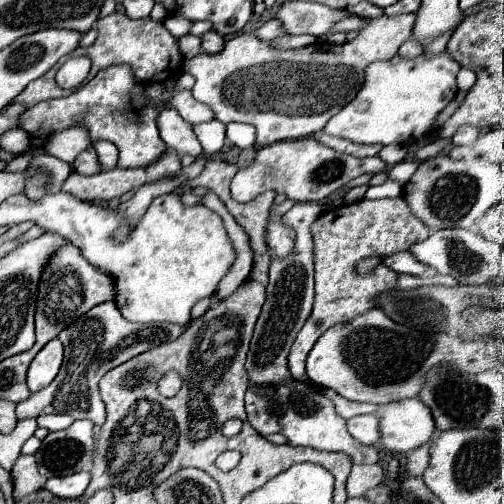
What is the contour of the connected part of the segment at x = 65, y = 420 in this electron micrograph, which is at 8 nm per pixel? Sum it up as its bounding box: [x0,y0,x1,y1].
[38,414,74,432]

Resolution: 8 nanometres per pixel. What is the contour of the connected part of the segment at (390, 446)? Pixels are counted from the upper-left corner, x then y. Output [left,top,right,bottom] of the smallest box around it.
[376,398,436,452]

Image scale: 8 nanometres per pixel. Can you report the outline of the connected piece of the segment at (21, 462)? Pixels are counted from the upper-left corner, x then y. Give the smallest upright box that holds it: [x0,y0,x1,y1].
[12,456,46,500]

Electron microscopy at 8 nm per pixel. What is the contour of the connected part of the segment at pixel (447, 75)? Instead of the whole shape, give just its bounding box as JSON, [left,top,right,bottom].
[322,52,460,144]

